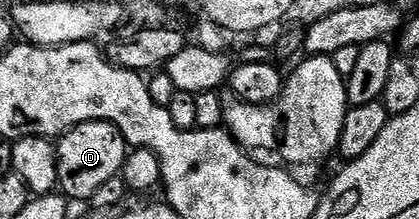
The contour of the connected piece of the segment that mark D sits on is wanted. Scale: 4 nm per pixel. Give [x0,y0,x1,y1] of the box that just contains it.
[55,119,127,201]

